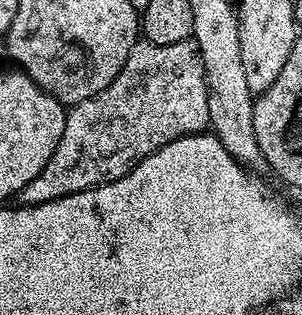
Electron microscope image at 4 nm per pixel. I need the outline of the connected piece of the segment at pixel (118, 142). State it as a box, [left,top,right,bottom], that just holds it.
[17,39,210,206]

